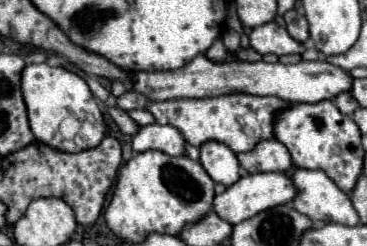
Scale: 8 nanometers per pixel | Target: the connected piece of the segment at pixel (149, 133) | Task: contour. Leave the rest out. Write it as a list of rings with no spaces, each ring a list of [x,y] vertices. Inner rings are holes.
[[[152,123],[152,125],[144,125],[138,129],[138,133],[132,137],[132,149],[136,153],[148,151],[148,149],[156,149],[162,151],[166,155],[184,155],[184,137],[182,133],[172,127],[172,125],[160,125],[160,123]]]

